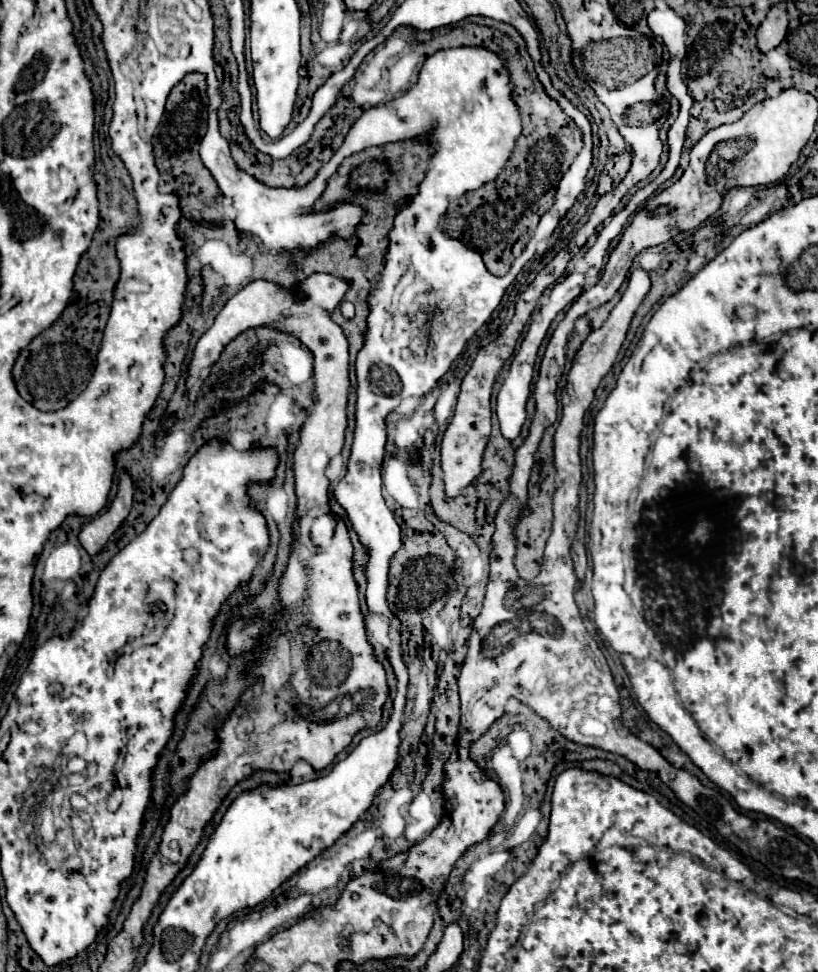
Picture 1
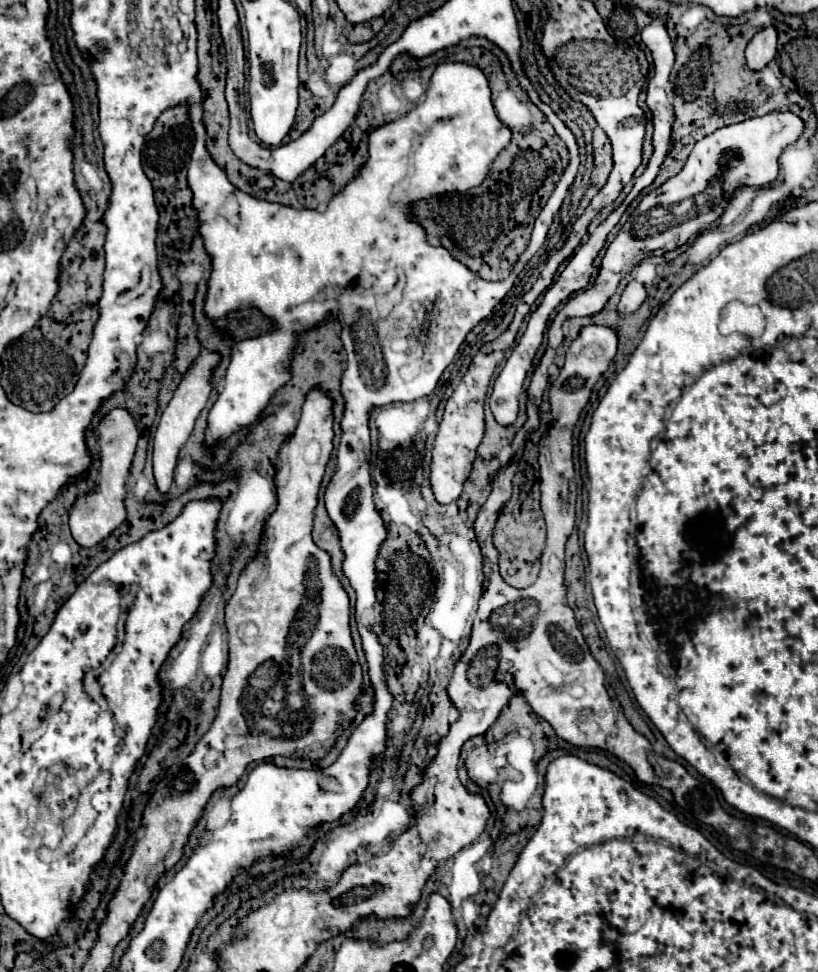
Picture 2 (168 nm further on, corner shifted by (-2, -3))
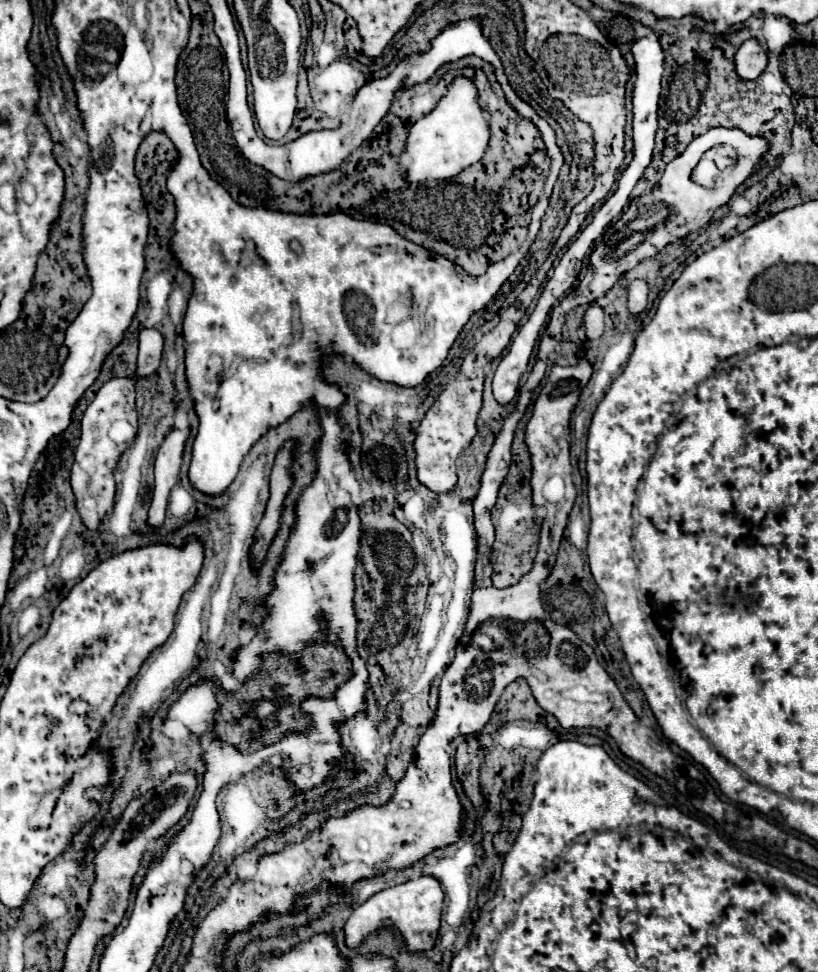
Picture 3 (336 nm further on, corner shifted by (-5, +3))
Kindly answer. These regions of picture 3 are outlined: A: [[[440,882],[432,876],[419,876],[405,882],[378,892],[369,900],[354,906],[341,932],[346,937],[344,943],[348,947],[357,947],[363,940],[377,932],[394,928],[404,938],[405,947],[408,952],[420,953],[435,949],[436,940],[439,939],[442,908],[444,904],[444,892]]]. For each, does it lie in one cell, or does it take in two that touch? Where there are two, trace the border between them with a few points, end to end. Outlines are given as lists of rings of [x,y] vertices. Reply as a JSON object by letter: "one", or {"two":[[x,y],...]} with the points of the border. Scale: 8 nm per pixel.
{"A":"one"}

